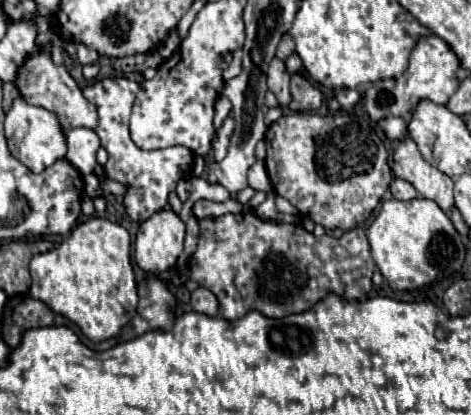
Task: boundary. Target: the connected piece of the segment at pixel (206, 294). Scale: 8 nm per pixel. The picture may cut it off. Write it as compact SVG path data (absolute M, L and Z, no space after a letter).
M197 288L195 292L191 292L191 306L195 312L207 314L207 316L217 316L219 312L219 300L207 288Z

